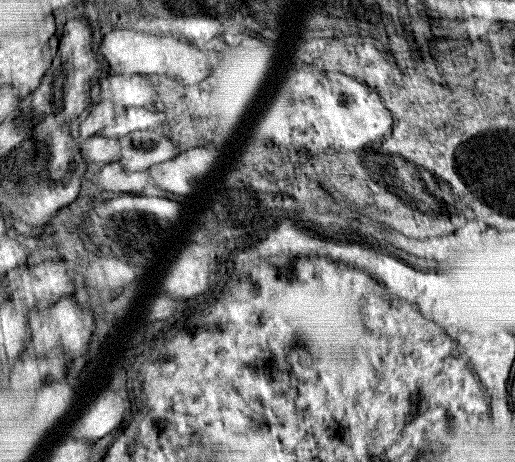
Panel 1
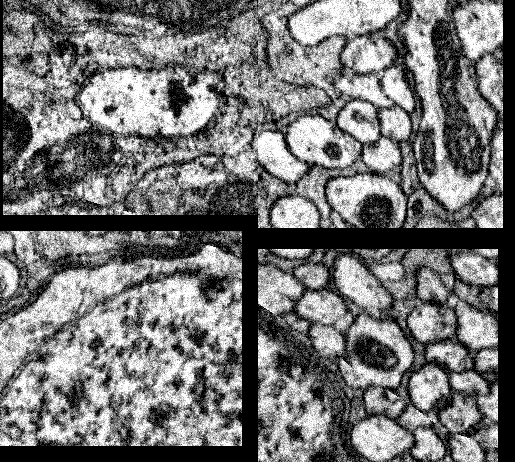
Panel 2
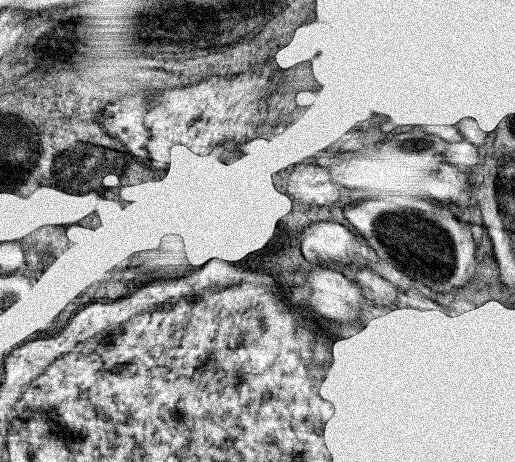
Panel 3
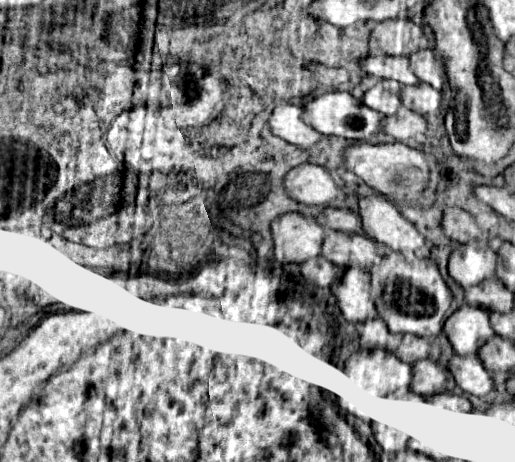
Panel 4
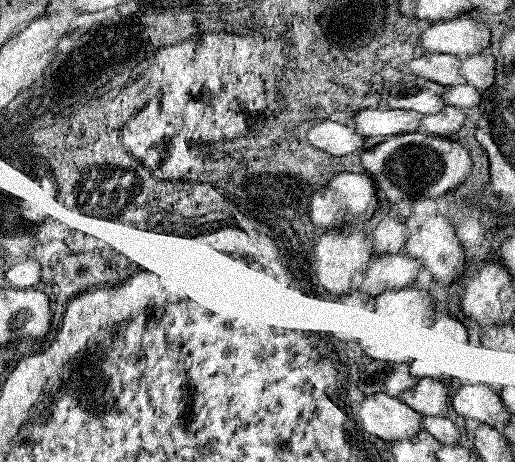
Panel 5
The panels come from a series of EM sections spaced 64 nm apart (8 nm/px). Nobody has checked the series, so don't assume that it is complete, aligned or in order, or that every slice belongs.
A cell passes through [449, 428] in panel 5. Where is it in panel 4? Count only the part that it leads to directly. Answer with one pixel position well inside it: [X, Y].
[429, 380]

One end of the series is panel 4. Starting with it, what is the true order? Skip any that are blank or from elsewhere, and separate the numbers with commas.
4, 2, 1, 3, 5

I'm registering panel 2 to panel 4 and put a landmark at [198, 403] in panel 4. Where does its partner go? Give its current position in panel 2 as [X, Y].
[207, 353]

